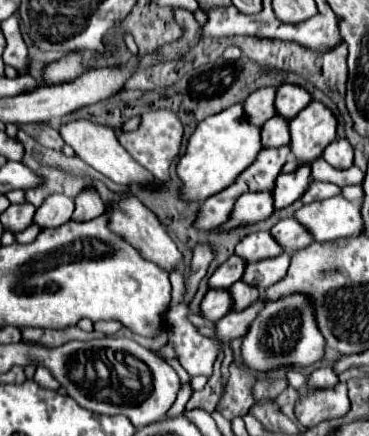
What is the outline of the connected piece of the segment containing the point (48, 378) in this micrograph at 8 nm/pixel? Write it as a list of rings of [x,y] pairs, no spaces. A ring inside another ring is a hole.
[[[38,367],[34,377],[32,377],[36,383],[40,383],[40,387],[50,387],[50,389],[58,389],[60,385],[56,383],[56,379],[52,379],[52,375],[44,369],[44,367]]]

